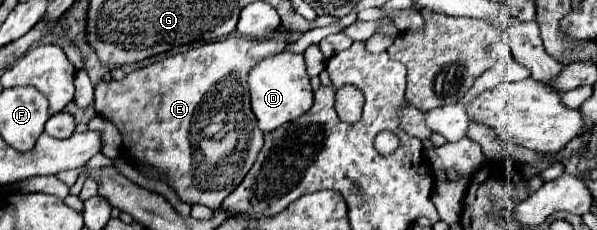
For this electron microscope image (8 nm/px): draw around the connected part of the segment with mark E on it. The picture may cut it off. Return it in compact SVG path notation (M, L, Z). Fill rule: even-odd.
M281 25L273 39L243 39L231 35L223 41L205 43L135 69L121 81L99 81L95 87L95 111L121 131L123 149L133 161L137 159L137 163L153 165L167 173L167 183L177 191L181 201L203 203L217 209L243 181L263 147L263 133L251 111L247 75L261 59L283 51L283 31L285 27ZM229 127L235 129L233 151L223 151L221 159L207 159L201 153L201 141L217 137Z

